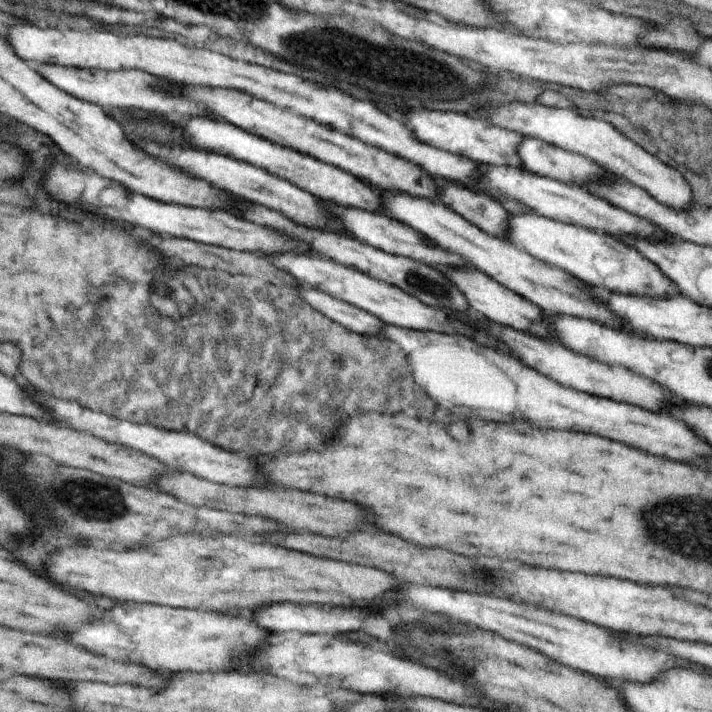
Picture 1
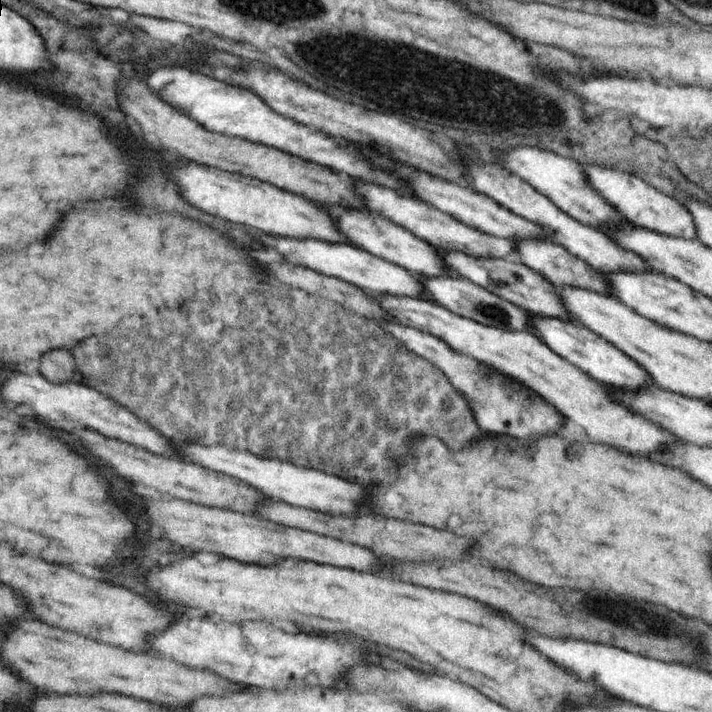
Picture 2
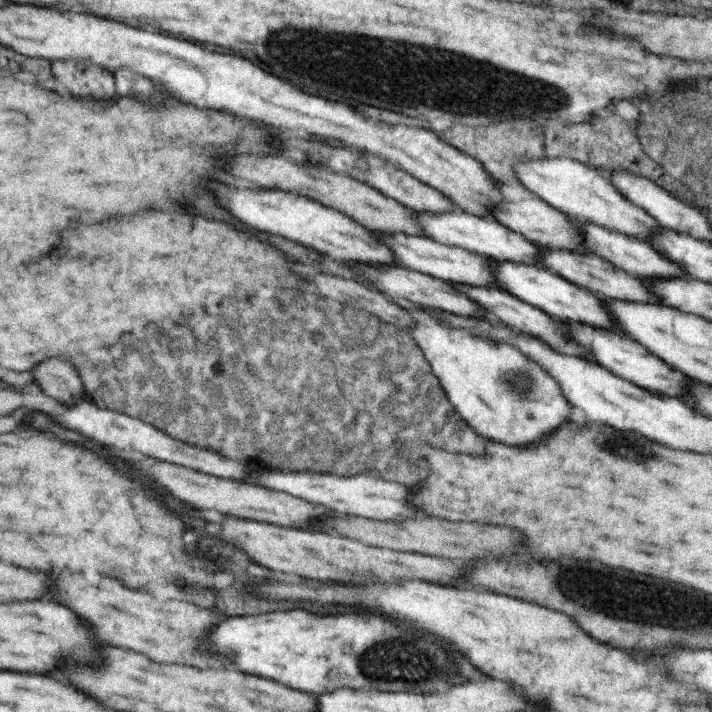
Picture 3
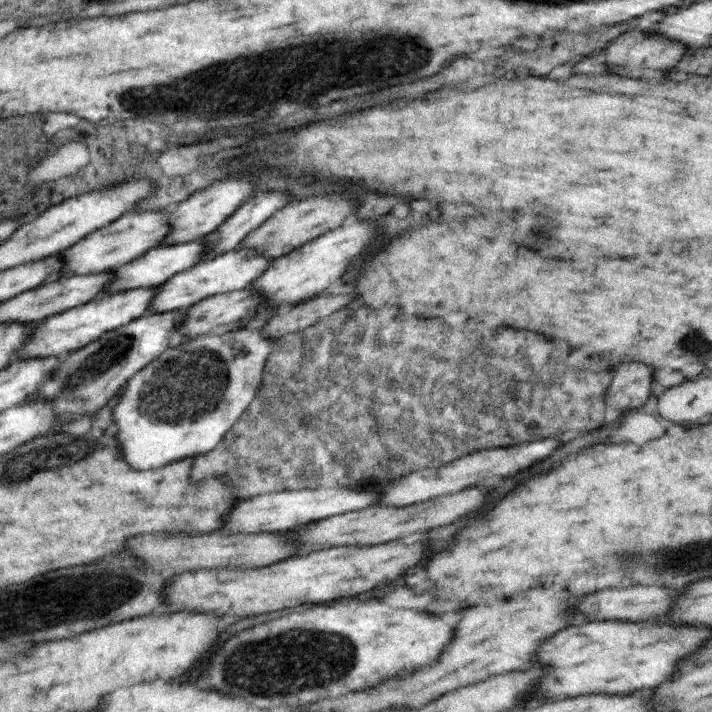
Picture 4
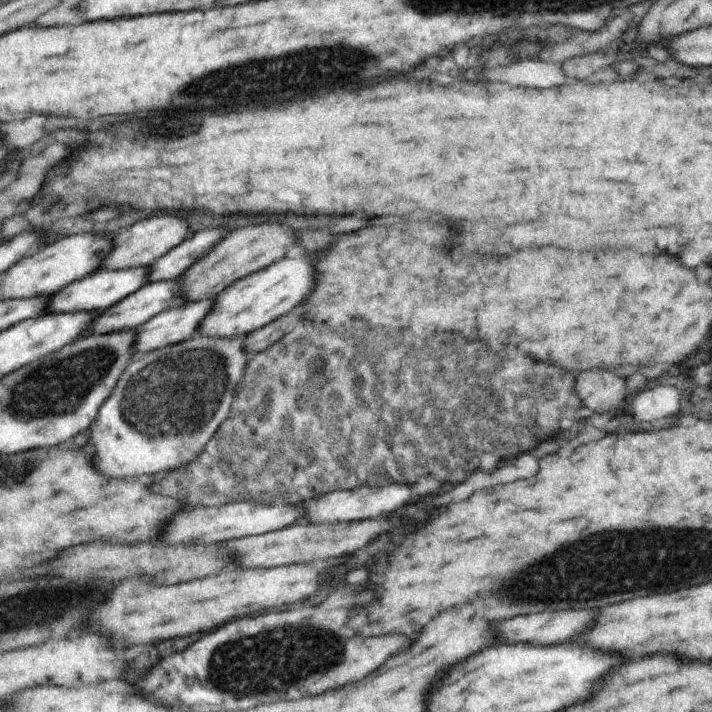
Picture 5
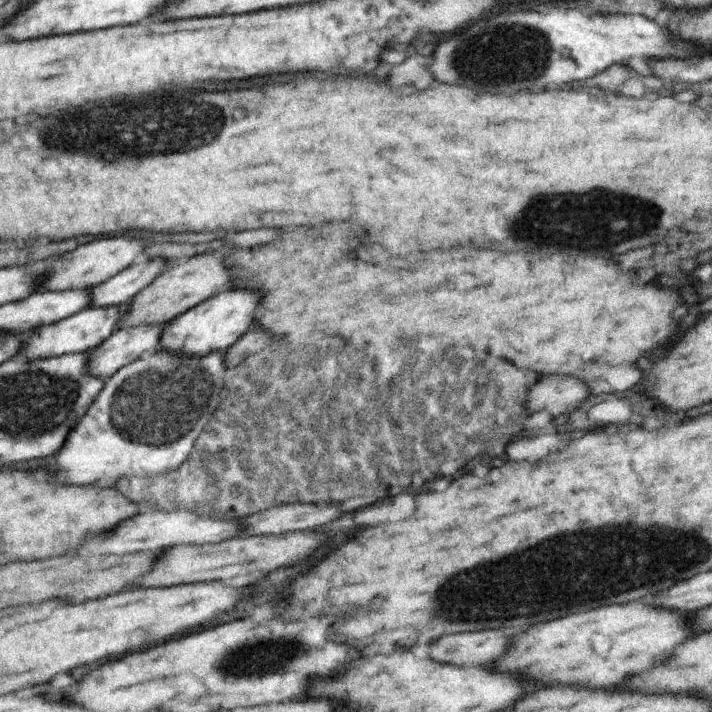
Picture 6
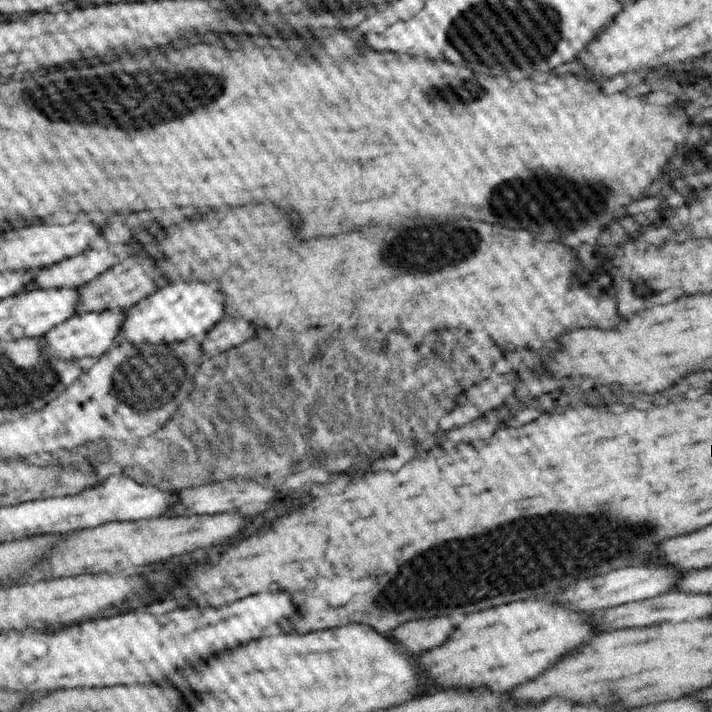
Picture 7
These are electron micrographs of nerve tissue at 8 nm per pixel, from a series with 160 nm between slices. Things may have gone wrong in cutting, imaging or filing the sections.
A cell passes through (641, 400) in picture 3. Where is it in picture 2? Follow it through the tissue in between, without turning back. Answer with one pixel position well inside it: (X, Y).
(518, 355)

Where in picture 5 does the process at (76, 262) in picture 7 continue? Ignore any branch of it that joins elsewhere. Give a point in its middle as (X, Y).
(170, 267)

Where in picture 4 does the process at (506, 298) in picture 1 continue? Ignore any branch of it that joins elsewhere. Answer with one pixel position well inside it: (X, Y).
(18, 382)

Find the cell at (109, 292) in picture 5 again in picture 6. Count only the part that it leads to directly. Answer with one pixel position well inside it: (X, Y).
(43, 309)

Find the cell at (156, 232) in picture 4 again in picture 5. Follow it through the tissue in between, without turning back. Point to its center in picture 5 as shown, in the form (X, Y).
(43, 274)

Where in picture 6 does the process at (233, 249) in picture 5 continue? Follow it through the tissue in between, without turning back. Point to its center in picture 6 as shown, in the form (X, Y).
(184, 286)

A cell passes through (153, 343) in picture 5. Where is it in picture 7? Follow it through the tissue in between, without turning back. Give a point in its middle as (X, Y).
(91, 335)

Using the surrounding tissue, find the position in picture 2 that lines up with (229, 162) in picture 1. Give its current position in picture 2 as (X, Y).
(264, 168)

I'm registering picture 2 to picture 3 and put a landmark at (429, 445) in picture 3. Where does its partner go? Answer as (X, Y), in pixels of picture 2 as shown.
(451, 460)

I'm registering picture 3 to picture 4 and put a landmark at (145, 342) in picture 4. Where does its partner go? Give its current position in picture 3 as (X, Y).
(566, 342)

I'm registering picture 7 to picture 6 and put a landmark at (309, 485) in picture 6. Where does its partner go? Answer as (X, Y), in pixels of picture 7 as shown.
(307, 456)

